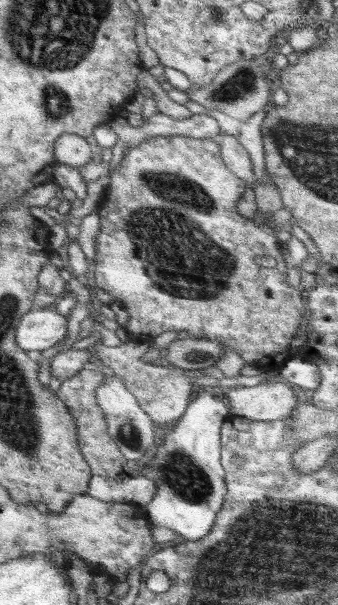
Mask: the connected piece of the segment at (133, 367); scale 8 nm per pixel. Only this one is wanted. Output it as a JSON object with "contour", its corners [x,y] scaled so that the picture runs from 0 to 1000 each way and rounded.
{"contour":[[[396,559],[343,574],[320,574],[302,565],[275,567],[263,575],[275,593],[305,600],[311,612],[349,620],[364,630],[364,636],[382,643],[388,653],[462,699],[500,699],[524,696],[553,676],[562,664],[565,646],[577,645],[571,628],[577,623],[530,615],[524,610],[500,612],[476,603],[429,600],[417,590],[441,579],[447,564],[417,564]]]}

